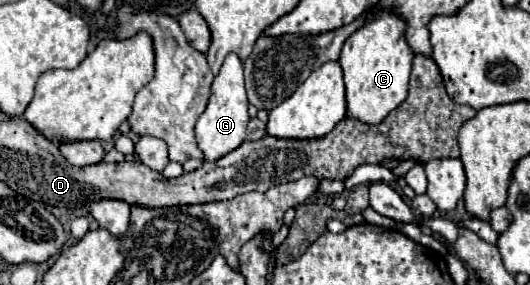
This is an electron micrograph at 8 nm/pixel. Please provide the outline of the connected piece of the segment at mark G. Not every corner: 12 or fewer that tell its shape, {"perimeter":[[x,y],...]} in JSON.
{"perimeter":[[230,54],[196,122],[204,162],[246,140],[244,68]]}

